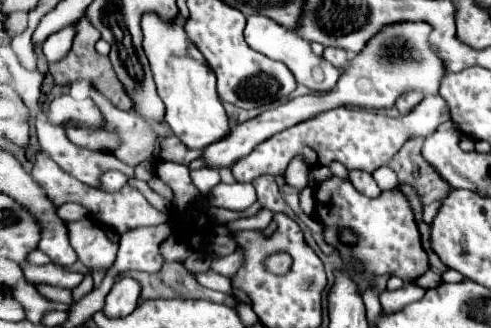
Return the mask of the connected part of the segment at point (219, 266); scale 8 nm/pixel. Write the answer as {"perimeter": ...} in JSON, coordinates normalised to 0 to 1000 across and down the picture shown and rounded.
{"perimeter":[[[479,765],[479,771],[470,771],[462,790],[442,790],[442,796],[434,796],[434,802],[430,802],[430,820],[434,820],[434,826],[446,826],[450,838],[470,845],[470,838],[491,814],[491,802],[495,802],[495,777],[491,777],[491,765]]]}

